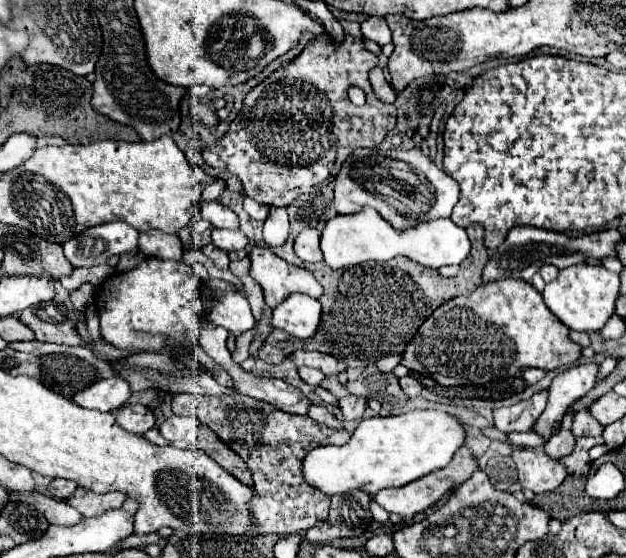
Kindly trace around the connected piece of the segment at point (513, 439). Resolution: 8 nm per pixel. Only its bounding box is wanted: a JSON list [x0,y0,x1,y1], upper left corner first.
[508,430,542,446]

